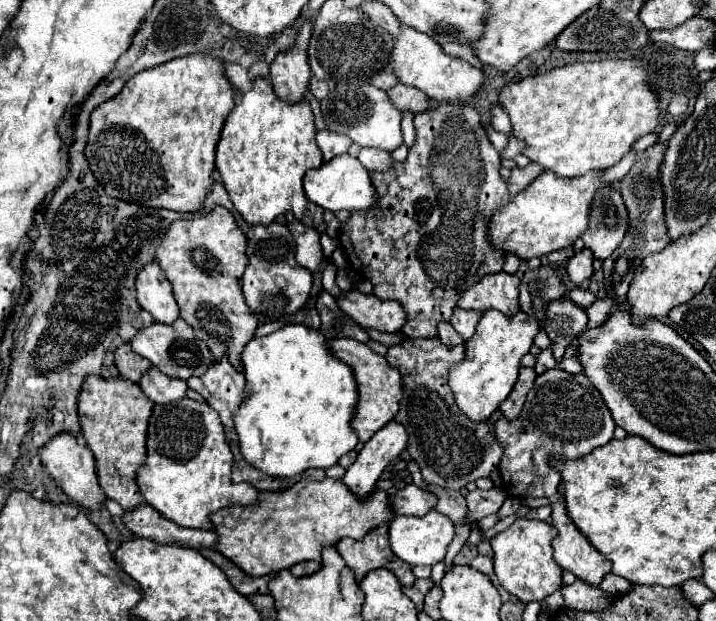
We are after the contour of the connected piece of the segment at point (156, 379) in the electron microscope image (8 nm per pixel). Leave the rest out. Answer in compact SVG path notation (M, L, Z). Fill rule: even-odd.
M151 366L151 370L147 370L141 376L139 386L147 394L147 398L155 404L175 402L179 398L185 398L185 392L187 392L187 384L183 380L169 378L161 370L157 370L155 366Z

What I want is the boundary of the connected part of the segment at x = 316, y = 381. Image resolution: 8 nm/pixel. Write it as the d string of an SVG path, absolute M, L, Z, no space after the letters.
M291 324L269 336L253 338L241 354L241 364L245 376L245 400L235 410L233 422L239 434L241 454L253 468L269 476L291 478L309 468L327 470L329 466L335 466L343 454L355 448L359 438L355 430L351 430L351 414L357 402L353 374L347 364L331 356L325 348L325 338L319 332L301 324Z

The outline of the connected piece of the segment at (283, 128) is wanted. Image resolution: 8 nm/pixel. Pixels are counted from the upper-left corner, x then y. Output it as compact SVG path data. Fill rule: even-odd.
M255 78L253 88L243 94L241 102L225 118L221 140L217 144L215 168L223 178L235 210L249 222L269 226L289 206L299 222L317 228L323 222L323 210L309 202L301 188L307 170L323 164L315 144L314 114L307 100L295 104L275 98L269 78ZM255 104L277 104L277 110L265 110Z

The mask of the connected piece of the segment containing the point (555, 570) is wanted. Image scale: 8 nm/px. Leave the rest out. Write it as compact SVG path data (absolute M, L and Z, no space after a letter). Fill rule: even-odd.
M517 518L507 530L499 532L491 540L493 564L499 584L523 604L543 602L561 586L561 566L553 560L551 540L555 538L555 528L549 522Z

